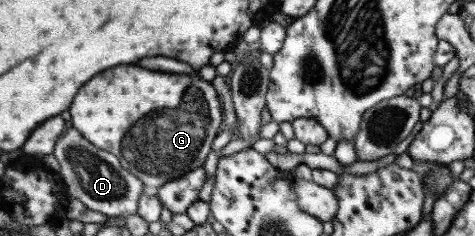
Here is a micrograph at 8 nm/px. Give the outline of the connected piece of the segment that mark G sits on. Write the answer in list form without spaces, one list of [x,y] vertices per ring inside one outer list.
[[[115,66],[97,74],[79,90],[69,112],[73,128],[92,145],[114,154],[122,167],[140,178],[150,190],[202,166],[211,151],[212,140],[225,127],[221,97],[211,82],[186,74],[151,72],[139,66]]]

